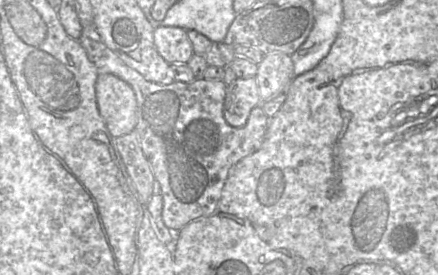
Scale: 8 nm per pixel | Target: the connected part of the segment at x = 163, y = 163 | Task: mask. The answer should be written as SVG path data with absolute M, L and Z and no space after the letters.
M94 25L83 28L79 38L88 58L99 72L121 78L134 90L137 102L137 124L140 145L152 168L162 198L162 221L171 232L179 232L192 221L214 213L222 196L231 169L243 158L259 150L268 128L270 117L261 106L250 112L245 125L233 127L224 118L223 108L227 84L223 80L195 79L190 82L159 84L145 79L138 71L126 65L121 58L101 40Z

